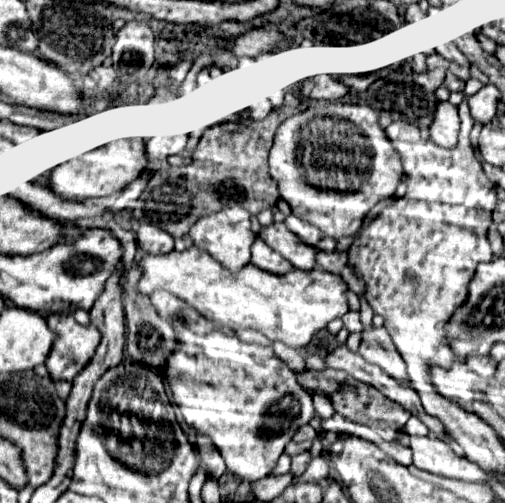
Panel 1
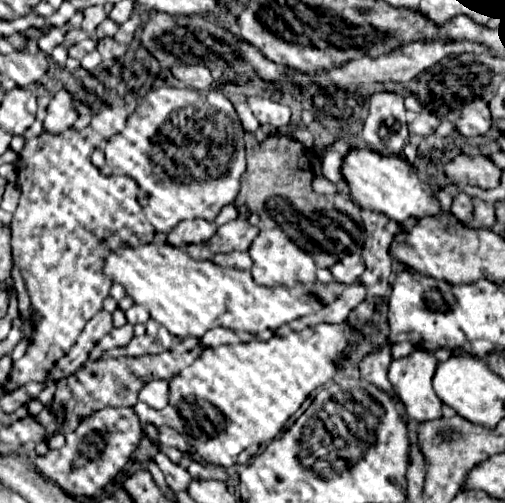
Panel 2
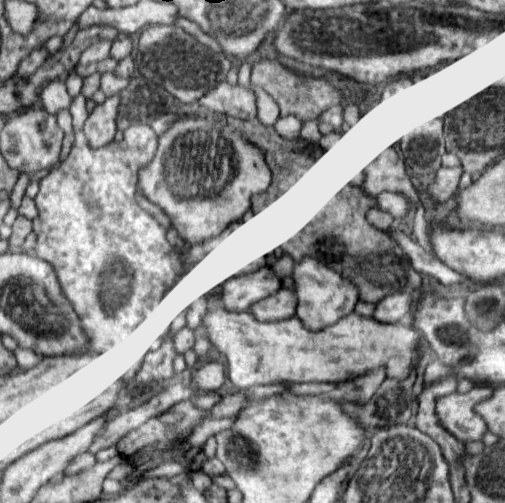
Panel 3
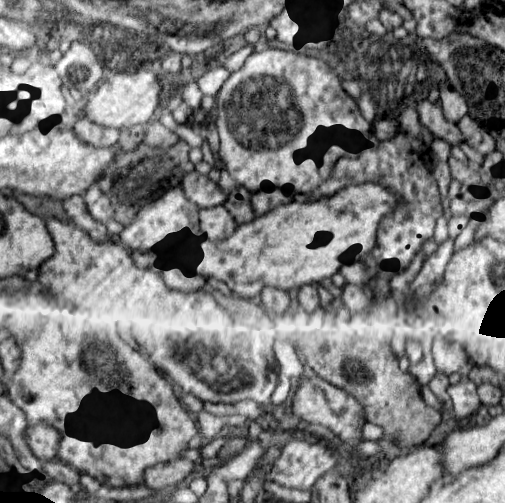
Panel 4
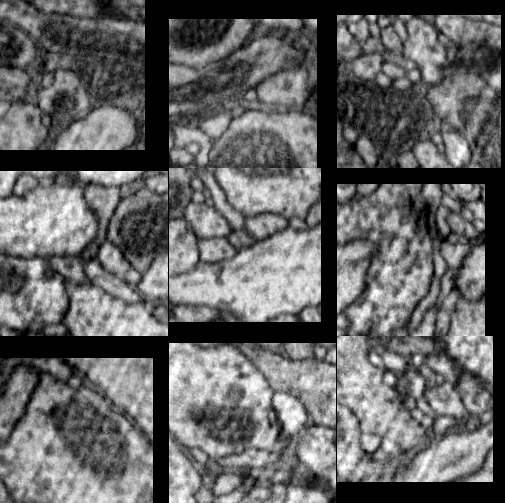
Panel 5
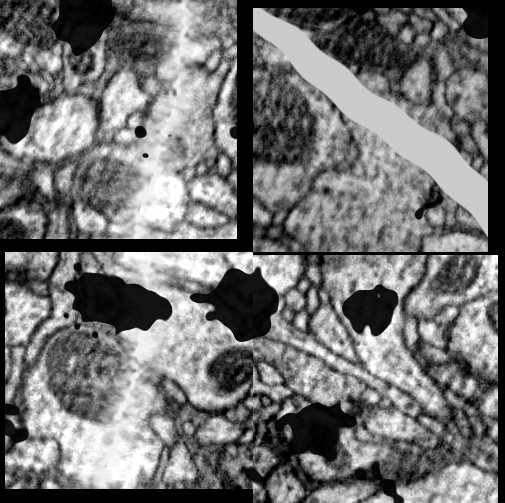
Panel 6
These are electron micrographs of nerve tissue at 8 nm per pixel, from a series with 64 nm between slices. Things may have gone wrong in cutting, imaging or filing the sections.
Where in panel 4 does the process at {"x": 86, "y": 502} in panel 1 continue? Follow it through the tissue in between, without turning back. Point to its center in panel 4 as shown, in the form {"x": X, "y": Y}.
{"x": 42, "y": 439}

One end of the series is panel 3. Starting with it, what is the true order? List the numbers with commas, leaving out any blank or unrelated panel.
3, 1, 6, 2, 5, 4

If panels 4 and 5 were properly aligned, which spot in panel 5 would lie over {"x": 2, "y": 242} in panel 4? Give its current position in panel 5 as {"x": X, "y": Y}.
{"x": 17, "y": 300}

